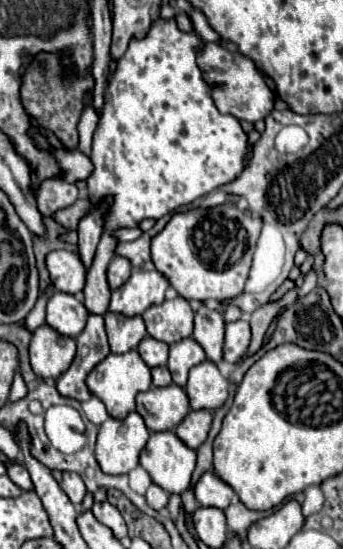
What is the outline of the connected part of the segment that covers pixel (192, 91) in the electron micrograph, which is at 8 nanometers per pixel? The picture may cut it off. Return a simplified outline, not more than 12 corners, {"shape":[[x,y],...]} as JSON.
{"shape":[[175,17],[107,83],[87,179],[109,195],[83,305],[117,229],[235,181],[253,155]]}

